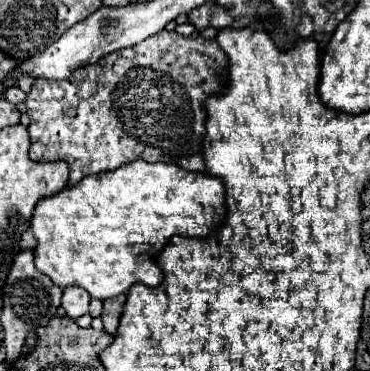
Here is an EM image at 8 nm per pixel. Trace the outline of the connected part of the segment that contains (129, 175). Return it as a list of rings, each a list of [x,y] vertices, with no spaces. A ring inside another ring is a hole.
[[[134,160],[120,166],[118,170],[100,172],[82,178],[76,186],[64,188],[62,192],[44,198],[36,204],[32,216],[32,232],[38,240],[34,250],[36,268],[50,276],[54,284],[80,286],[90,292],[92,298],[106,300],[126,294],[132,284],[142,282],[146,286],[158,286],[164,278],[154,258],[172,236],[206,238],[214,228],[226,220],[226,192],[220,178],[206,172],[186,172],[176,164],[150,164]]]

